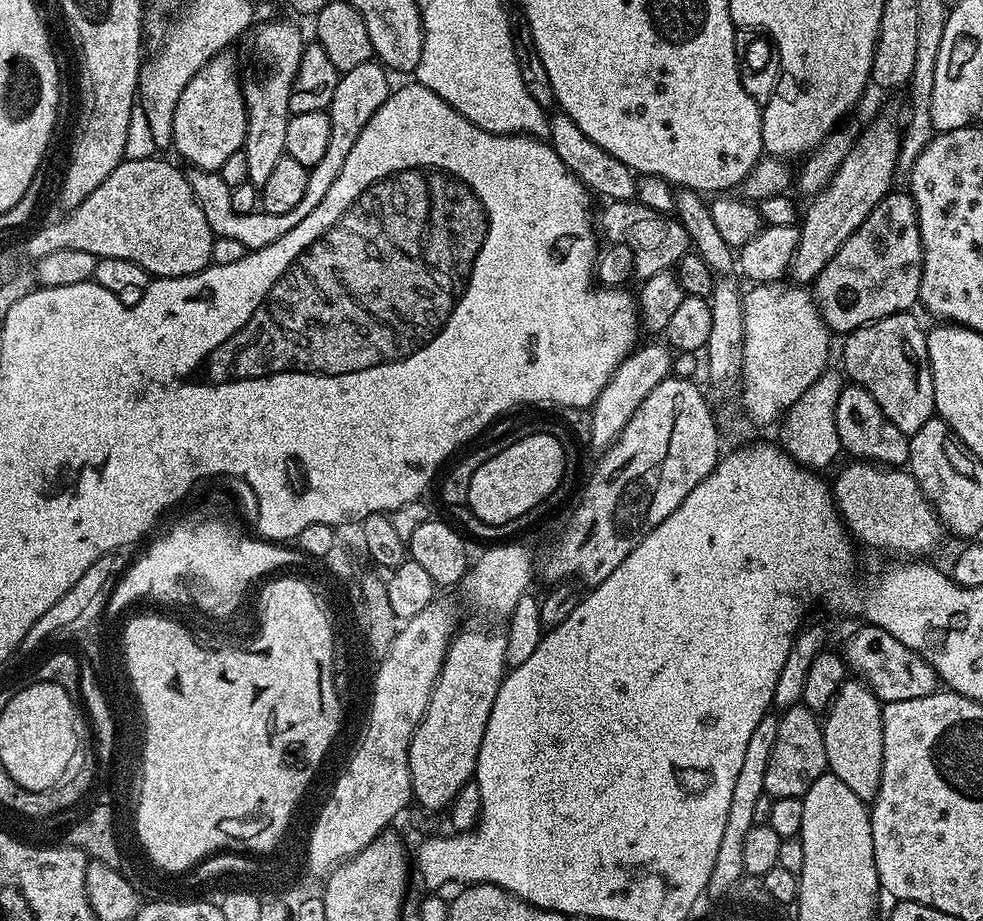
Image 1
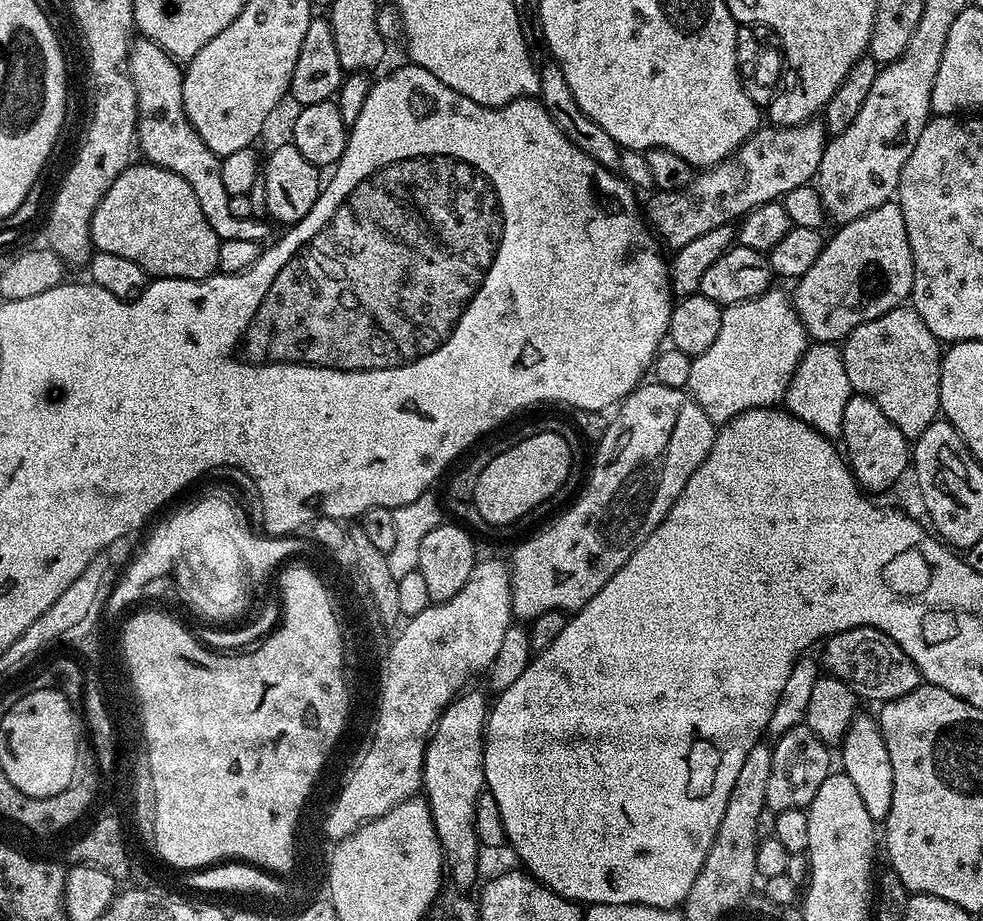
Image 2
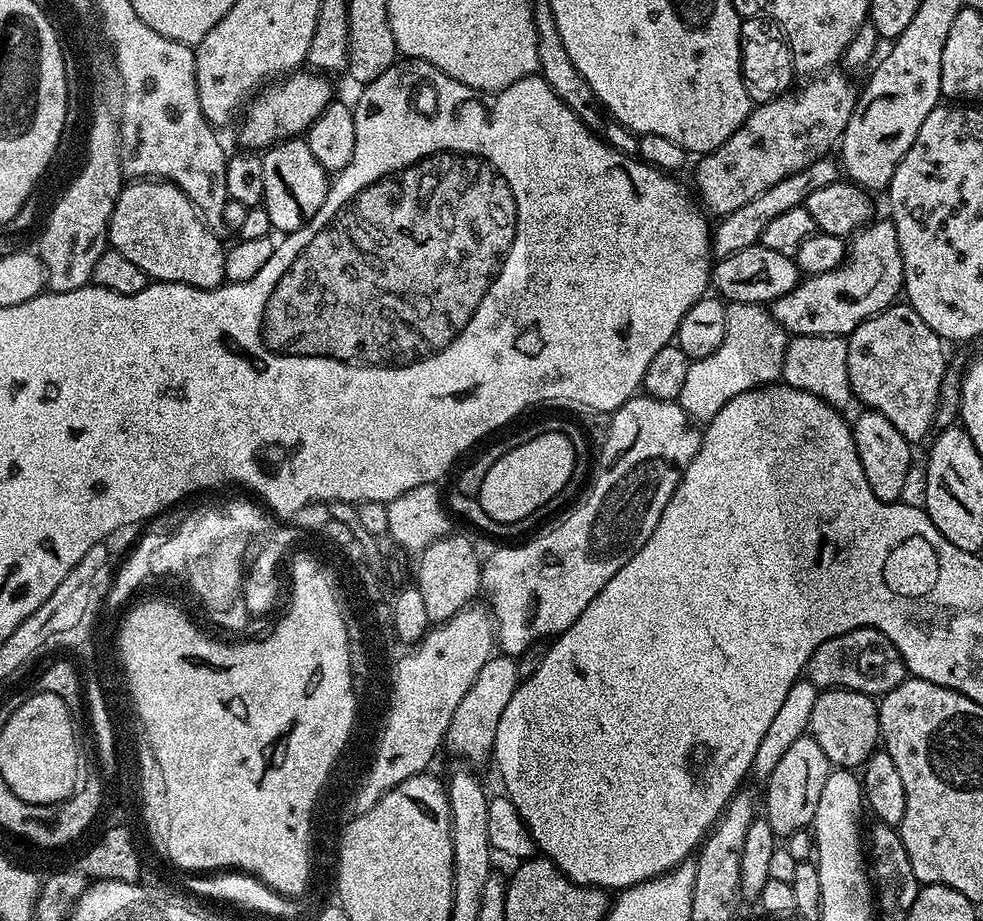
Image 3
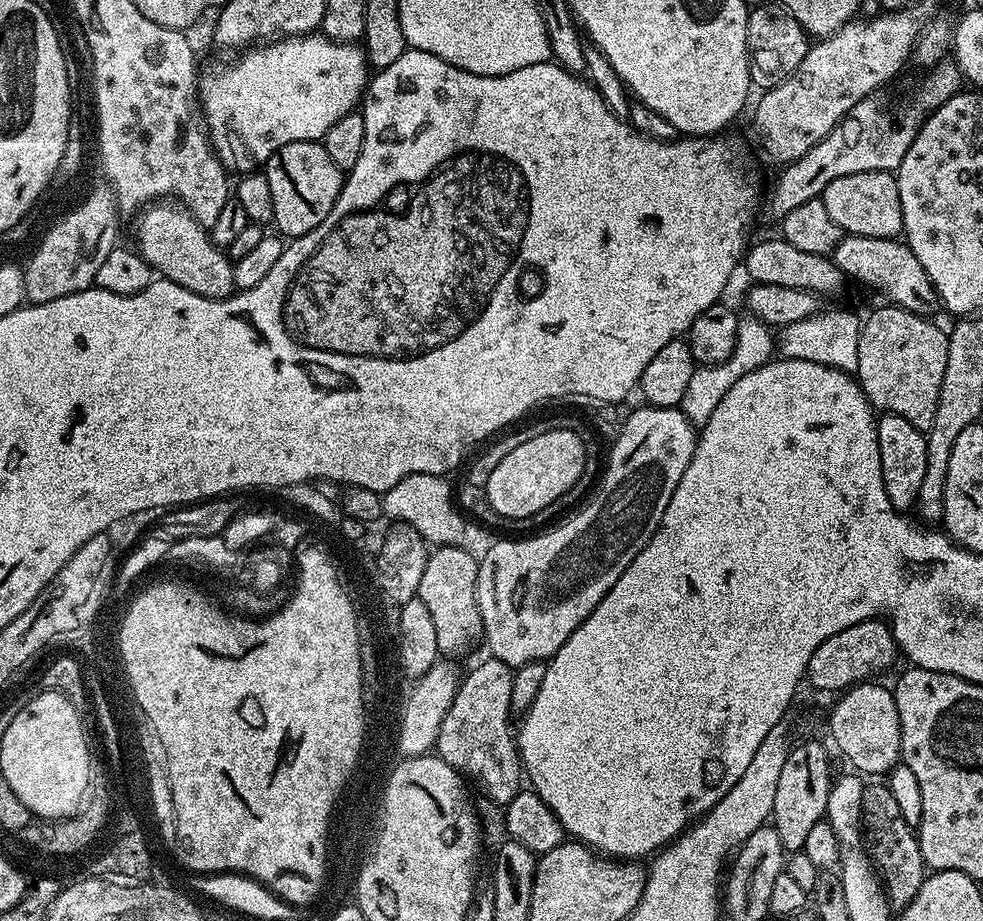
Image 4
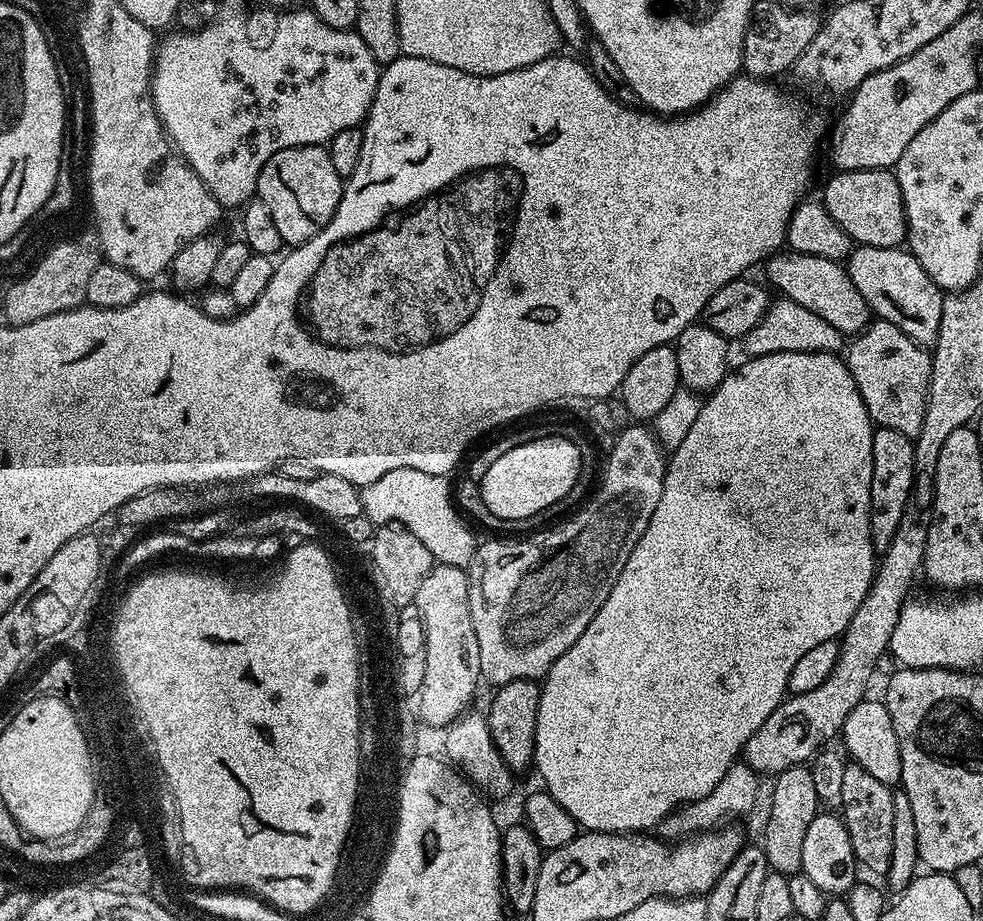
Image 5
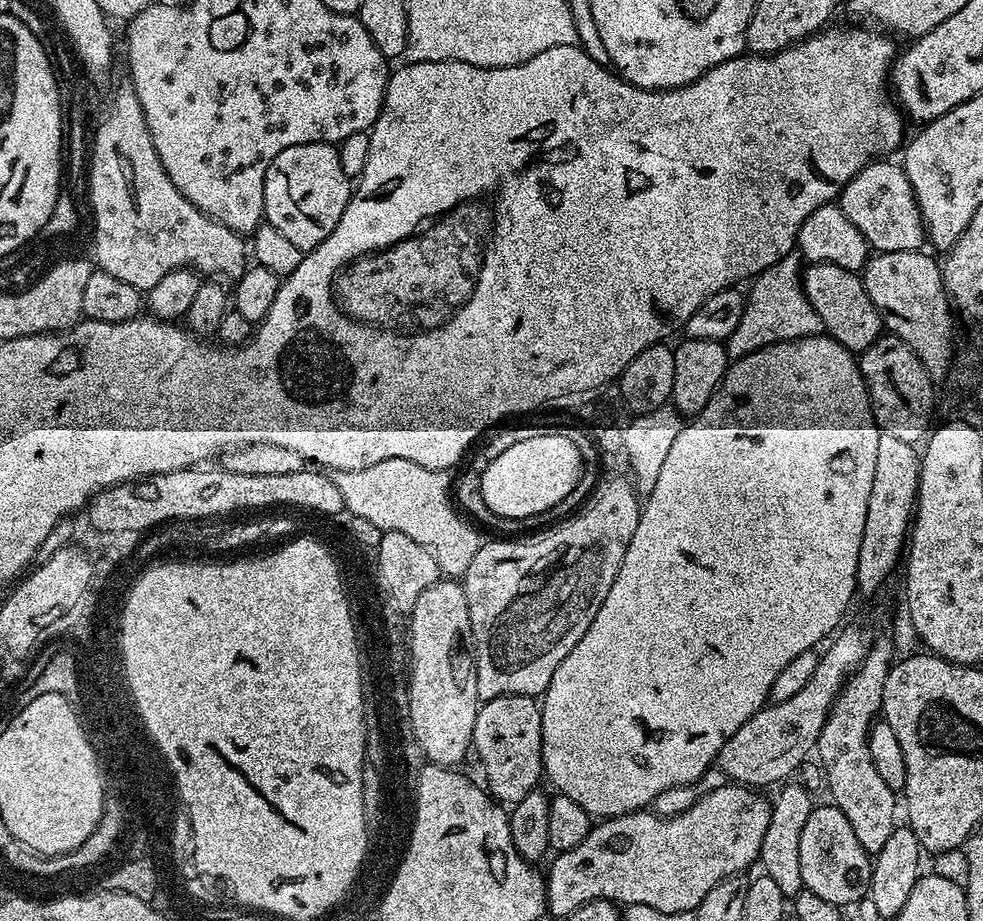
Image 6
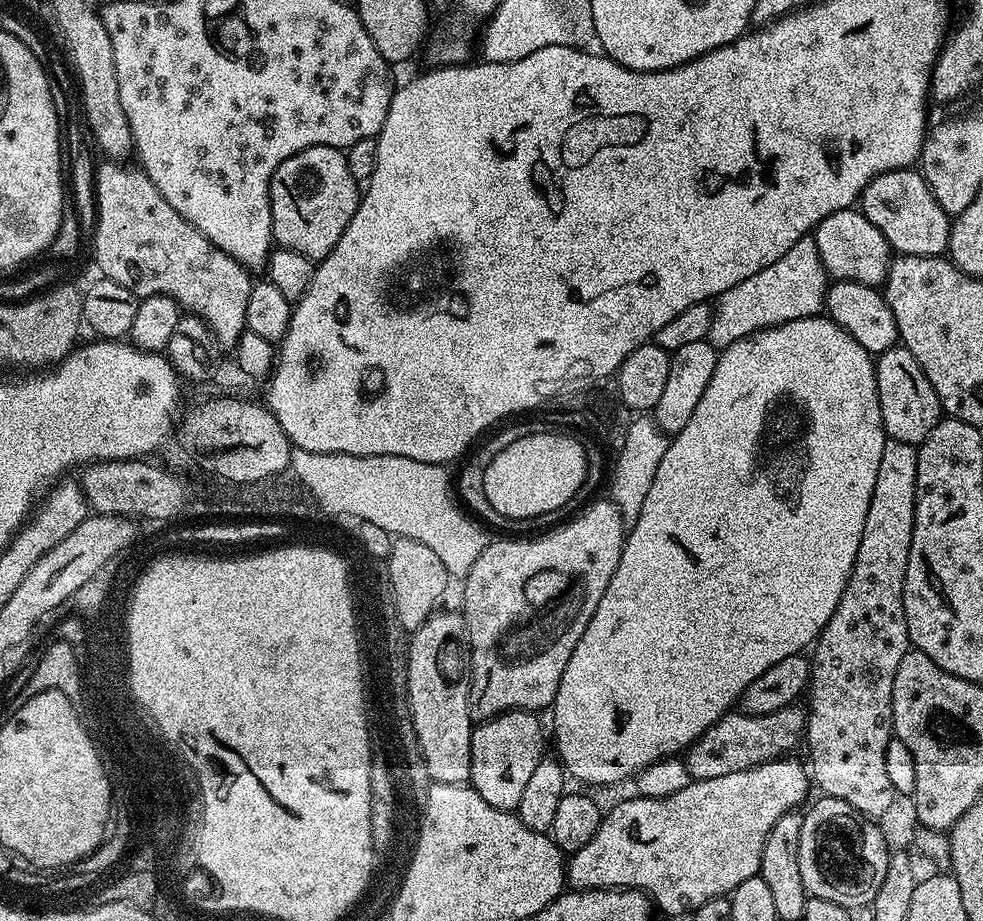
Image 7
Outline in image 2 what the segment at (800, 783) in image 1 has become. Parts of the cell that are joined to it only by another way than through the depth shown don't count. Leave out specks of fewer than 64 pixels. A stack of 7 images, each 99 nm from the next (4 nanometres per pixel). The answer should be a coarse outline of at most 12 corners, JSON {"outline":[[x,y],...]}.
{"outline":[[796,724],[771,745],[766,805],[804,810],[833,767]]}

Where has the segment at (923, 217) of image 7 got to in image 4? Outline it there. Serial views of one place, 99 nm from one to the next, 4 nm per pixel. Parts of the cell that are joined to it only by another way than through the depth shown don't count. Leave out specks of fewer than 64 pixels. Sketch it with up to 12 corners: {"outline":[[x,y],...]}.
{"outline":[[890,172],[834,178],[820,197],[848,236],[903,233]]}

